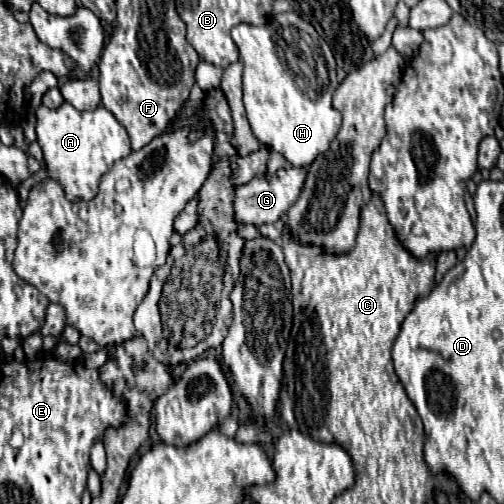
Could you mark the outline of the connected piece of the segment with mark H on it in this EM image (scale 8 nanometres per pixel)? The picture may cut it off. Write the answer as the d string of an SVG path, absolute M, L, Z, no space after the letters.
M295 12L273 14L263 26L239 24L231 30L231 38L243 60L243 104L255 138L271 150L281 152L289 164L309 166L319 154L329 150L331 140L337 136L337 126L341 126L341 114L331 106L333 92L339 84L331 48L317 30Z

